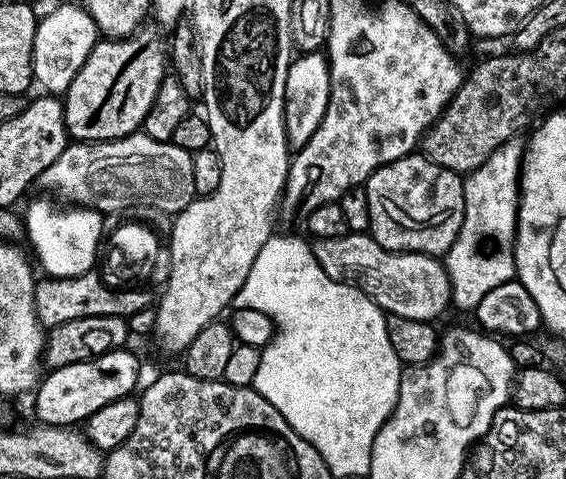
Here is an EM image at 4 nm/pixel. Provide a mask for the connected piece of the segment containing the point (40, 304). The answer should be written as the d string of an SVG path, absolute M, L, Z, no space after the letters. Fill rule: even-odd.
M93 270L74 278L48 276L36 281L36 313L45 329L62 326L62 322L74 322L74 318L98 318L99 316L123 316L133 318L139 312L153 307L154 296L144 288L111 288Z

